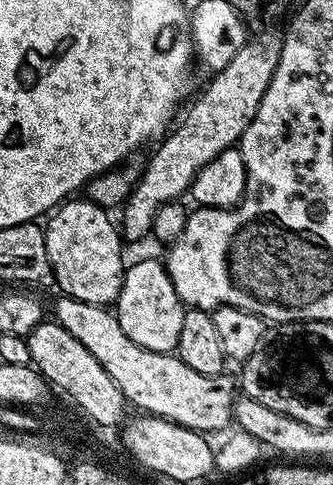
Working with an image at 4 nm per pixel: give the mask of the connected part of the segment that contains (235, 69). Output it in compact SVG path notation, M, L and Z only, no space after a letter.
M278 30L276 32L265 31L257 39L254 39L253 37L248 38L236 56L223 69L210 76L211 84L196 97L195 104L187 111L187 116L183 120L180 118L174 124L173 130L166 136L168 139L152 153L147 168L146 165L142 168L138 183L132 188L131 194L127 196L126 202L121 207L121 211L123 211L121 235L124 240L148 238L151 235L151 226L155 215L159 212L159 206L163 203L182 200L190 192L195 174L205 165L209 165L209 161L213 161L213 157L217 157L228 147L236 146L239 138L245 133L245 129L249 129L249 125L261 105L261 97L265 97L265 89L269 89L269 81L273 81L273 73L277 69L277 61L283 44L283 36Z

